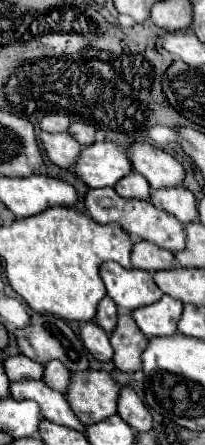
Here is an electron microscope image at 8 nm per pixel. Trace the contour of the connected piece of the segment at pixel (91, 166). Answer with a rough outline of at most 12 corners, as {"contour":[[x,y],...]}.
{"contour":[[115,142],[81,150],[75,172],[91,188],[115,186],[133,172]]}

